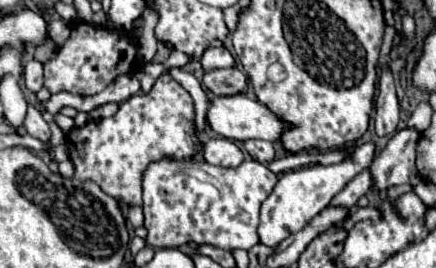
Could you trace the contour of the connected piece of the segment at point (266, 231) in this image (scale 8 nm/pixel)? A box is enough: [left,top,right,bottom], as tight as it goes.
[258,141,376,247]

